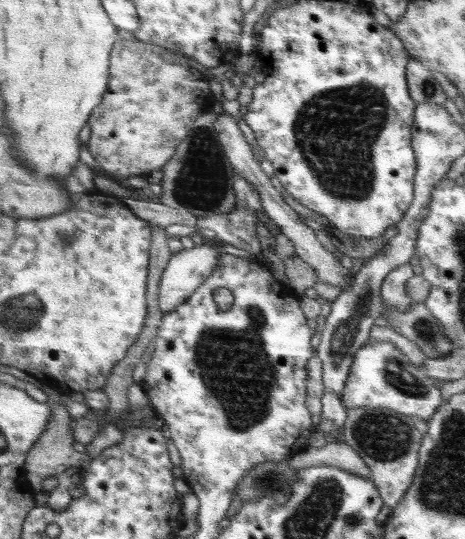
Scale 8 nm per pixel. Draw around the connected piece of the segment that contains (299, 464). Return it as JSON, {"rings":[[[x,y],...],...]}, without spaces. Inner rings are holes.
{"rings":[[[338,440],[328,442],[322,448],[312,448],[288,458],[288,465],[294,469],[300,469],[320,464],[336,466],[346,472],[352,472],[364,478],[371,478],[370,470],[365,461],[346,442]]]}

